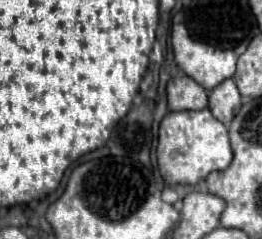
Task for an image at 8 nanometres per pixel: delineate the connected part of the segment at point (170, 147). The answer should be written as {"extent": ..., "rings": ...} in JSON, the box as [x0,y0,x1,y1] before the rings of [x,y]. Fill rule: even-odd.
{"extent":[157,109,233,185],"rings":[[[209,109],[201,111],[169,111],[159,127],[157,161],[161,177],[167,185],[195,185],[203,181],[211,171],[227,169],[233,161],[233,149],[229,143],[227,127],[217,121]]]}

